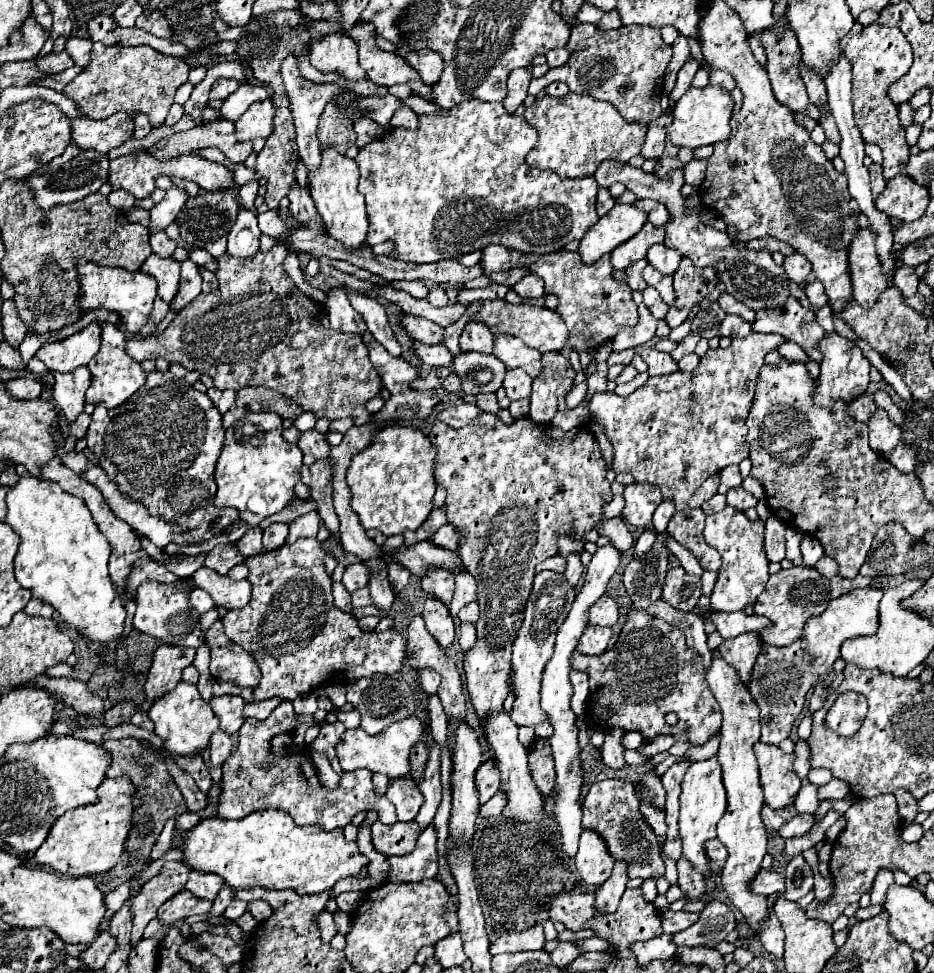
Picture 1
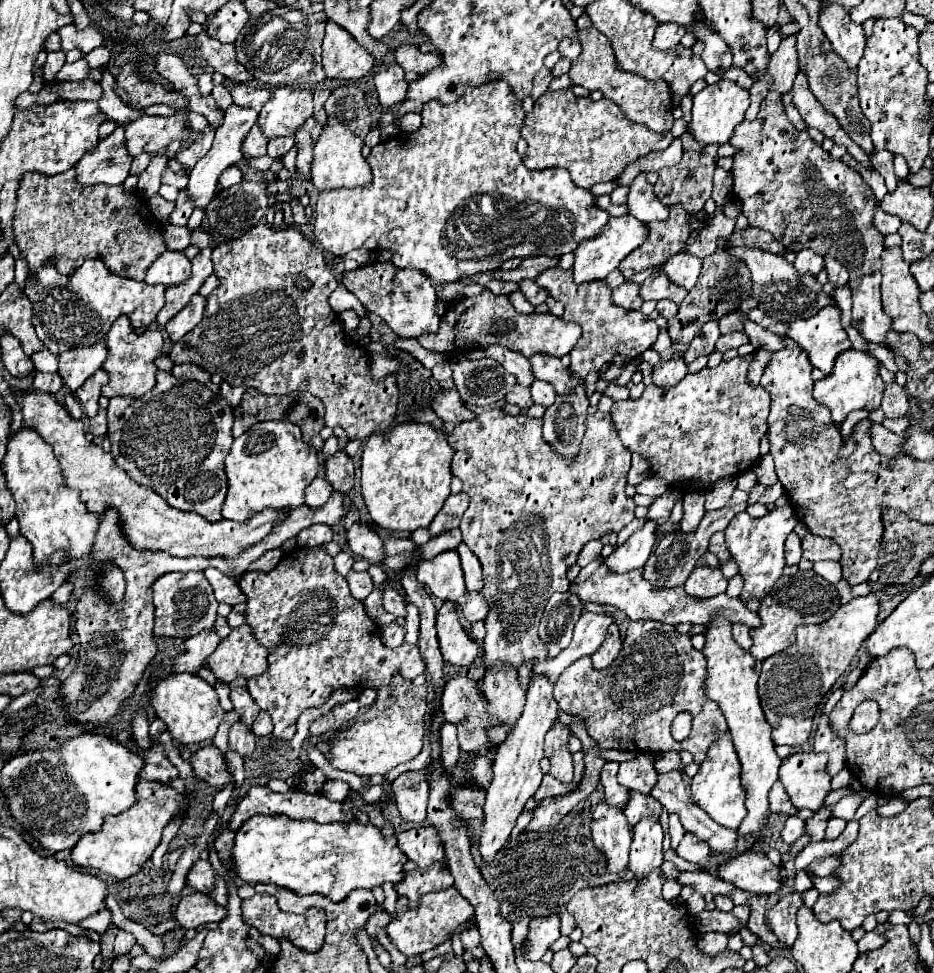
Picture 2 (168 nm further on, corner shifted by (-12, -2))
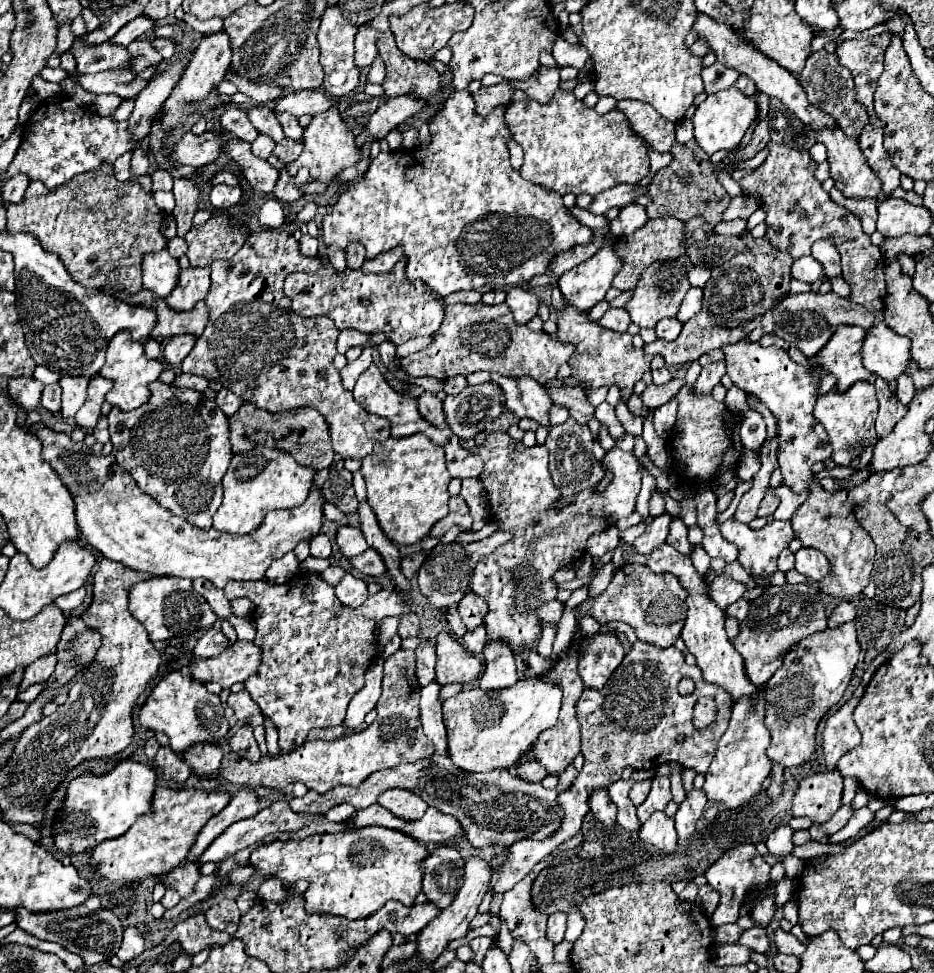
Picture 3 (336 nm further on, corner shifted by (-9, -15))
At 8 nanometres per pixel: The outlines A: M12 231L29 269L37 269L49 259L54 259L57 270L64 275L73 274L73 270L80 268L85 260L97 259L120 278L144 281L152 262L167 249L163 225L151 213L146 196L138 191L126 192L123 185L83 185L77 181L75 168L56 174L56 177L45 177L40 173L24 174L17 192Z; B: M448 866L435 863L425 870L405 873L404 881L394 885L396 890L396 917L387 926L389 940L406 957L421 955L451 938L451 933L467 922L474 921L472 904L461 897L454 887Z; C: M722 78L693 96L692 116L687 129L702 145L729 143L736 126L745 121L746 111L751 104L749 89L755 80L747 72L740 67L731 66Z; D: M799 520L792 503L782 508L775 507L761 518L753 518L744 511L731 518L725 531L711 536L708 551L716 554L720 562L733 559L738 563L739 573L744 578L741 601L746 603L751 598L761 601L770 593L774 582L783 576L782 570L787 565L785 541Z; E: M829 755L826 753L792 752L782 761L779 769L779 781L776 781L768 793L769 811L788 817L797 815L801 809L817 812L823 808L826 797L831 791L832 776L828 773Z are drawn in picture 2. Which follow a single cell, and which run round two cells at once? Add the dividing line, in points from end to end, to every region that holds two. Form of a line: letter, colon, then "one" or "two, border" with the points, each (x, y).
A: one
B: two, border (453, 887), (426, 893), (419, 900), (415, 908), (409, 908), (402, 896), (397, 899)
C: two, border (722, 79), (733, 81), (741, 87), (748, 89)
D: two, border (725, 531), (725, 546), (732, 558)
E: two, border (778, 781), (783, 785), (791, 803), (797, 810)

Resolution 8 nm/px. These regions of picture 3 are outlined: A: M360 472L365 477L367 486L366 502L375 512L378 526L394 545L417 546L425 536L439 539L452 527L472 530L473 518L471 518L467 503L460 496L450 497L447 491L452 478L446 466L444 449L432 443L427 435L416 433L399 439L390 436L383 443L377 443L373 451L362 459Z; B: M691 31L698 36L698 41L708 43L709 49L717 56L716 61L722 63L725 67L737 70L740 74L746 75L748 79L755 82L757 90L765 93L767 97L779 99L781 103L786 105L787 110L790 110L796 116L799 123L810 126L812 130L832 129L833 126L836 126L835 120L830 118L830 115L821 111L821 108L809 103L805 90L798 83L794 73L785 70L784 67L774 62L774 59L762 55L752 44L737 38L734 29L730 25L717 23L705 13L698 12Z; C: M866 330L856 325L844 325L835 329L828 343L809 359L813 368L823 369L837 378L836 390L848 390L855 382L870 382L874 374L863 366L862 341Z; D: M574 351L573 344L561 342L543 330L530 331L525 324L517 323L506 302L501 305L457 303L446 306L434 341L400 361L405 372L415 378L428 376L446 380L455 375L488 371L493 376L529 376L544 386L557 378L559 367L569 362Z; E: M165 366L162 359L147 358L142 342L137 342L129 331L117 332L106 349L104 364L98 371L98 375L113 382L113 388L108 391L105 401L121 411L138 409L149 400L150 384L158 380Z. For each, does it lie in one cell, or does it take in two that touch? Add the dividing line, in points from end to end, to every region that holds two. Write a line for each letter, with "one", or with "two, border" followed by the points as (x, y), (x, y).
A: two, border (450, 497), (447, 502), (448, 512), (430, 529), (429, 534)
B: one
C: one
D: one
E: one

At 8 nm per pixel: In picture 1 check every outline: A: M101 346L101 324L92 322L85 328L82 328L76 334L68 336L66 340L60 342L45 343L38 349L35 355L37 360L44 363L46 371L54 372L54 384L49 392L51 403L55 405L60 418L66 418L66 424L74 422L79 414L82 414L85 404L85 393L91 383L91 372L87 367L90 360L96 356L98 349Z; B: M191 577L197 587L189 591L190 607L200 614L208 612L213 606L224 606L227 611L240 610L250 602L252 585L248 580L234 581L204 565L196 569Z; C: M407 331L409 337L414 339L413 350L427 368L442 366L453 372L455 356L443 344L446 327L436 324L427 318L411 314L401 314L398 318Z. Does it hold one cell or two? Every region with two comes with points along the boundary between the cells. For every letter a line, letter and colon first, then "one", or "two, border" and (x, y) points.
A: two, border (86, 365), (79, 365), (70, 371), (54, 373)
B: two, border (196, 587), (202, 589), (215, 605)
C: two, border (414, 341), (420, 341), (429, 345), (441, 345)

